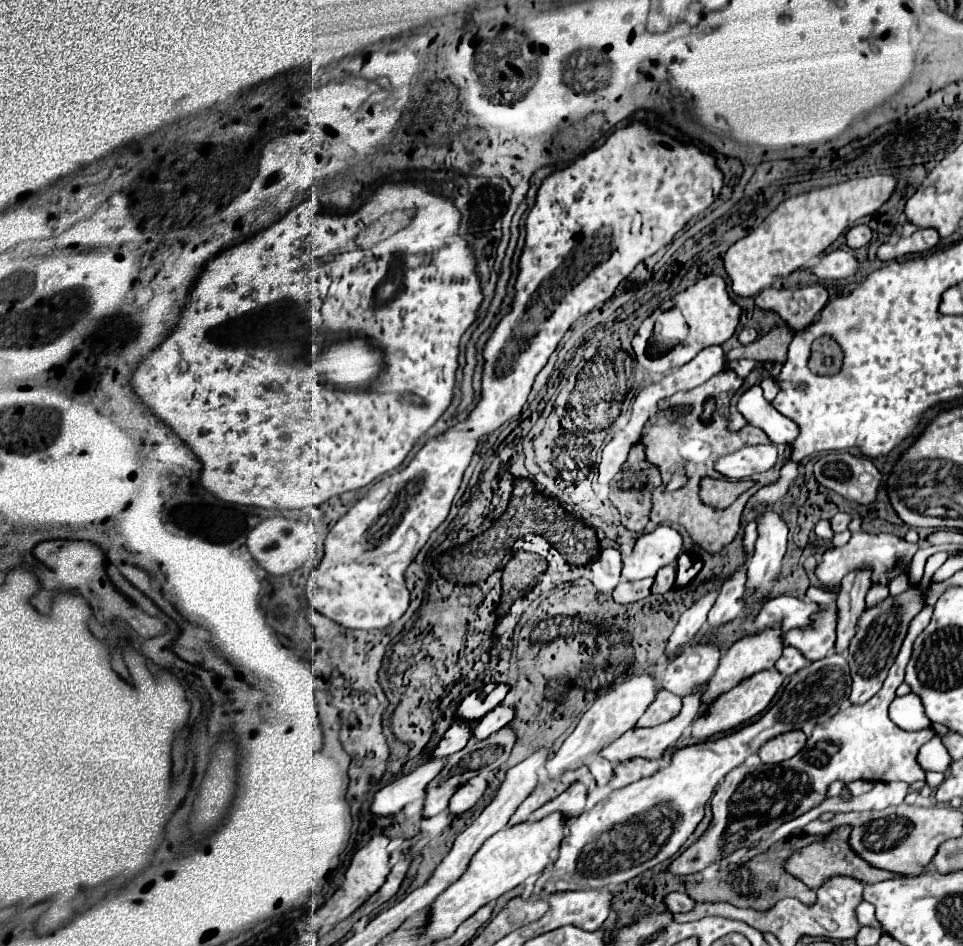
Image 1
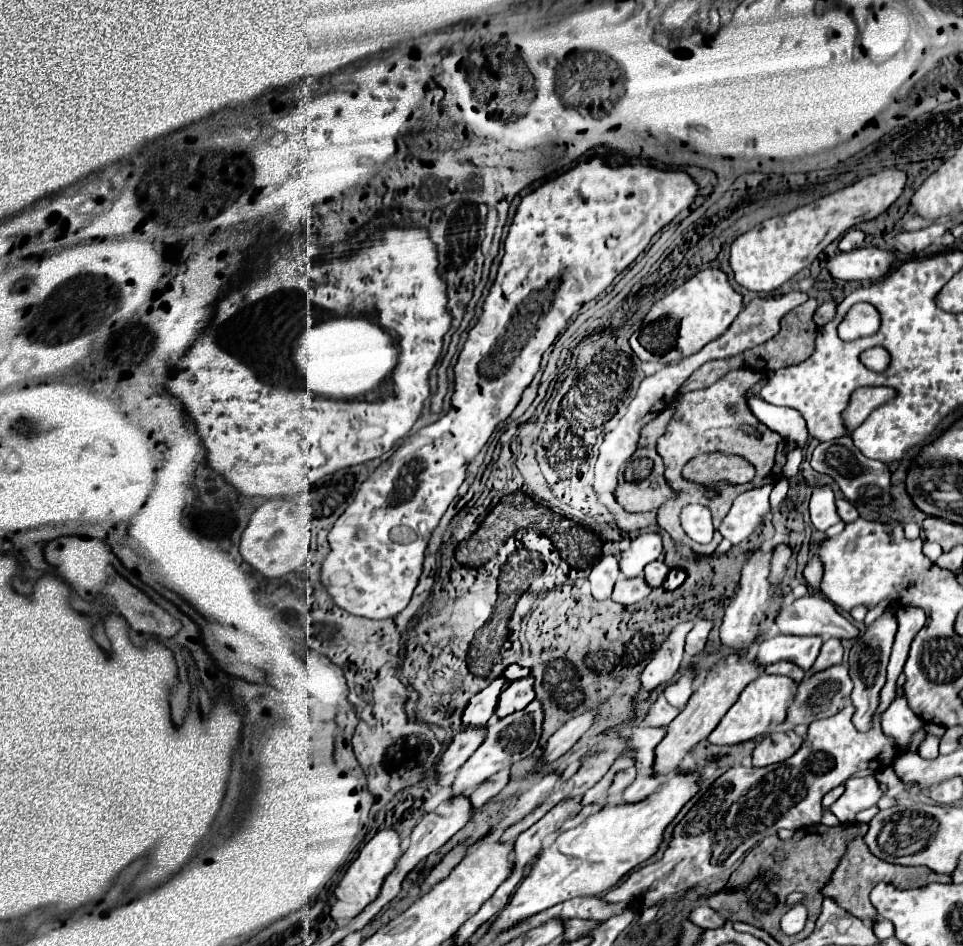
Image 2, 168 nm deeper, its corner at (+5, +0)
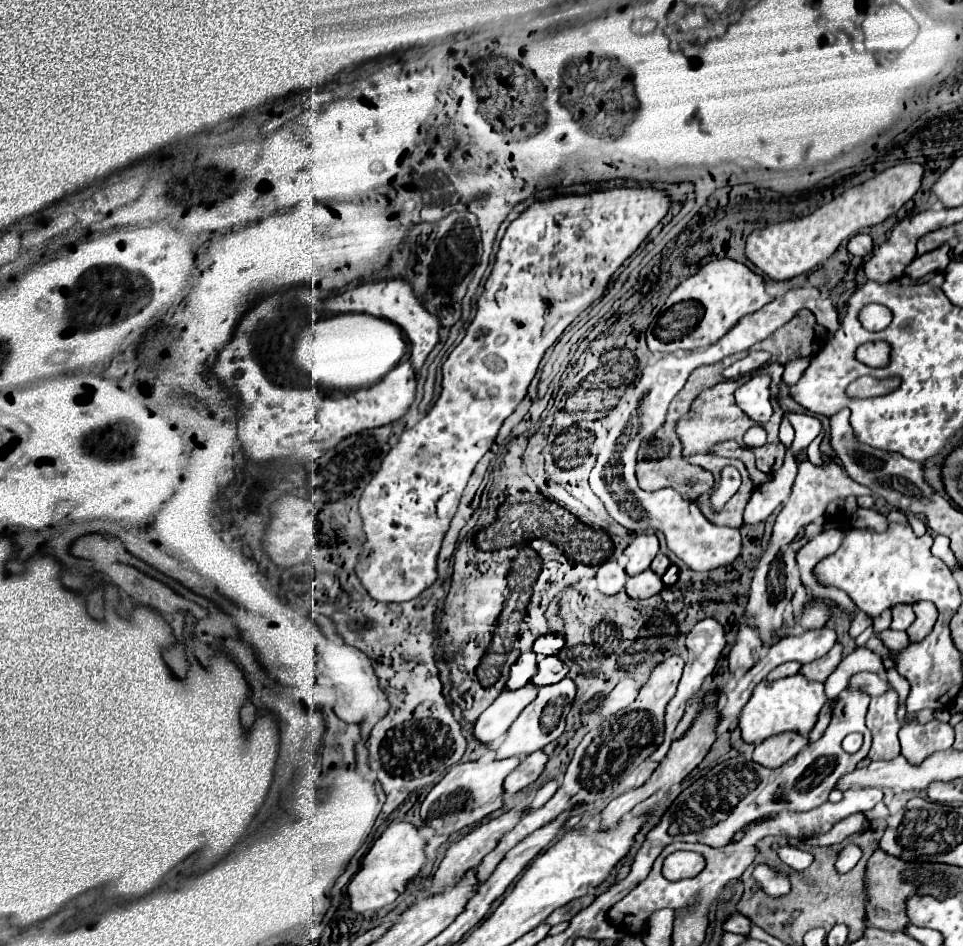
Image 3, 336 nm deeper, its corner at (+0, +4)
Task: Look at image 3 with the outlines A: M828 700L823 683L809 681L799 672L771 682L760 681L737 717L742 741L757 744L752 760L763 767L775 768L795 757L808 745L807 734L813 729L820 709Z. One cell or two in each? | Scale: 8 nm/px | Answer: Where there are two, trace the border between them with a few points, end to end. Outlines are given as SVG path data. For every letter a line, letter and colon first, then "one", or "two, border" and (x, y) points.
A: two, border (806, 735), (795, 730), (785, 730), (771, 734), (757, 744)

